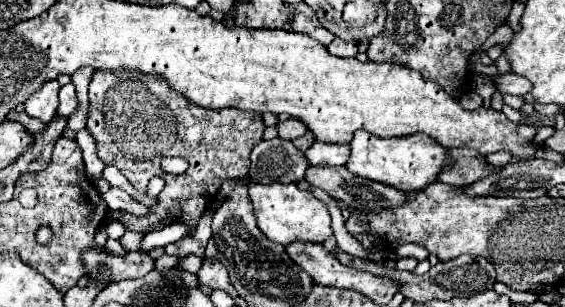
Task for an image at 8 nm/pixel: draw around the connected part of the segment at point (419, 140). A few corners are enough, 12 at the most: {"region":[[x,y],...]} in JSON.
{"region":[[357,130],[345,164],[365,180],[423,190],[445,150],[425,134]]}

